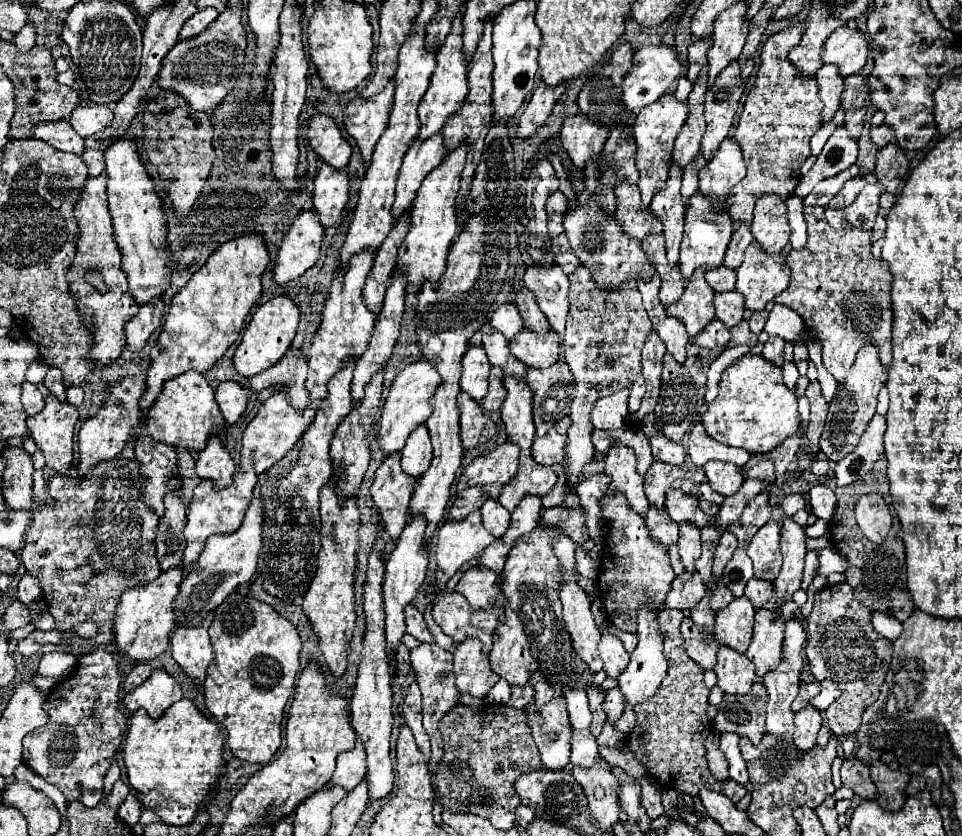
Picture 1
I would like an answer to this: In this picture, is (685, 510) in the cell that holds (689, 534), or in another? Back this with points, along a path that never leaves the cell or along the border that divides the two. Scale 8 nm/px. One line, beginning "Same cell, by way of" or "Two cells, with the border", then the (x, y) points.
Two cells, with the border (679, 524), (683, 523), (684, 521), (689, 521), (690, 523), (696, 525), (696, 527), (699, 527), (701, 530)

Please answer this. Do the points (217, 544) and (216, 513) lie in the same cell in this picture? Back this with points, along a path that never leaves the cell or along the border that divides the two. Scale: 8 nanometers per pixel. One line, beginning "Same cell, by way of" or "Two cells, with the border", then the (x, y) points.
Two cells, with the border (188, 570), (193, 564), (198, 562), (206, 541), (212, 535), (227, 535), (234, 533), (234, 531), (241, 527), (246, 511), (255, 494)

